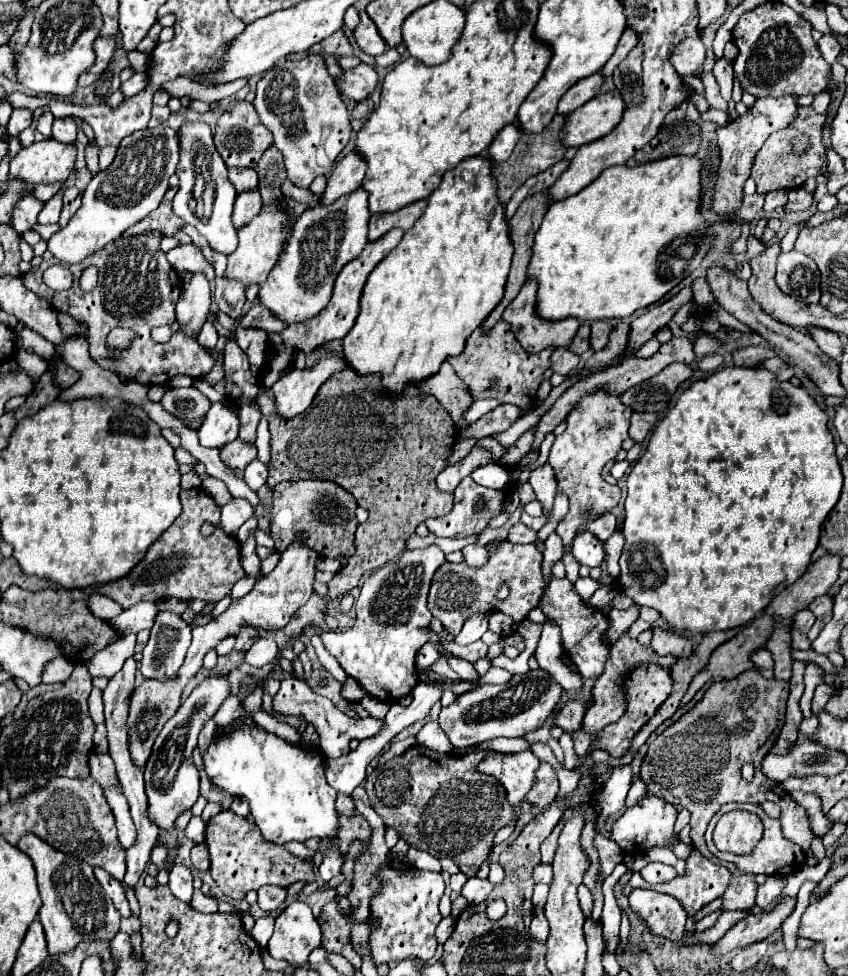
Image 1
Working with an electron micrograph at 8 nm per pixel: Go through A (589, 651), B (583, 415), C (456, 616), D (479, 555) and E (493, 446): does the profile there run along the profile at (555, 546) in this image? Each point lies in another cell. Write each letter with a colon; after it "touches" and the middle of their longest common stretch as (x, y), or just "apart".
A: touches (548, 582)
B: touches (562, 543)
C: touches (541, 573)
D: apart
E: apart

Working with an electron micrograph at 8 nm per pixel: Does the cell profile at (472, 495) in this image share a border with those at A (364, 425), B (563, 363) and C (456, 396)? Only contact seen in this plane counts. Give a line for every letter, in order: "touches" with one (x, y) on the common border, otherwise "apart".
A: touches (445, 514)
B: apart
C: apart

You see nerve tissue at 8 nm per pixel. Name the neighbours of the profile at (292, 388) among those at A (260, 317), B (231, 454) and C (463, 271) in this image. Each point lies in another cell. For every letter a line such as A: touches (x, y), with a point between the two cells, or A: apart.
A: apart
B: apart
C: touches (346, 360)

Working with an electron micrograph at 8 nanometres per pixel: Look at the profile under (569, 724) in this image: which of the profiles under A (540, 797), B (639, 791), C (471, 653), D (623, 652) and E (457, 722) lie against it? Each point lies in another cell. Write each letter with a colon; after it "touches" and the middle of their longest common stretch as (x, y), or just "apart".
A: apart
B: apart
C: apart
D: touches (582, 722)
E: touches (559, 708)

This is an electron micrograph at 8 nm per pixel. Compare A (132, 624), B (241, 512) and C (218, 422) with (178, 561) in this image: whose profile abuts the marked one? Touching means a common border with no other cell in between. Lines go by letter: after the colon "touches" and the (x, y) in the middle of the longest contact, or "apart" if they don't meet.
A: touches (137, 602)
B: touches (225, 532)
C: apart

